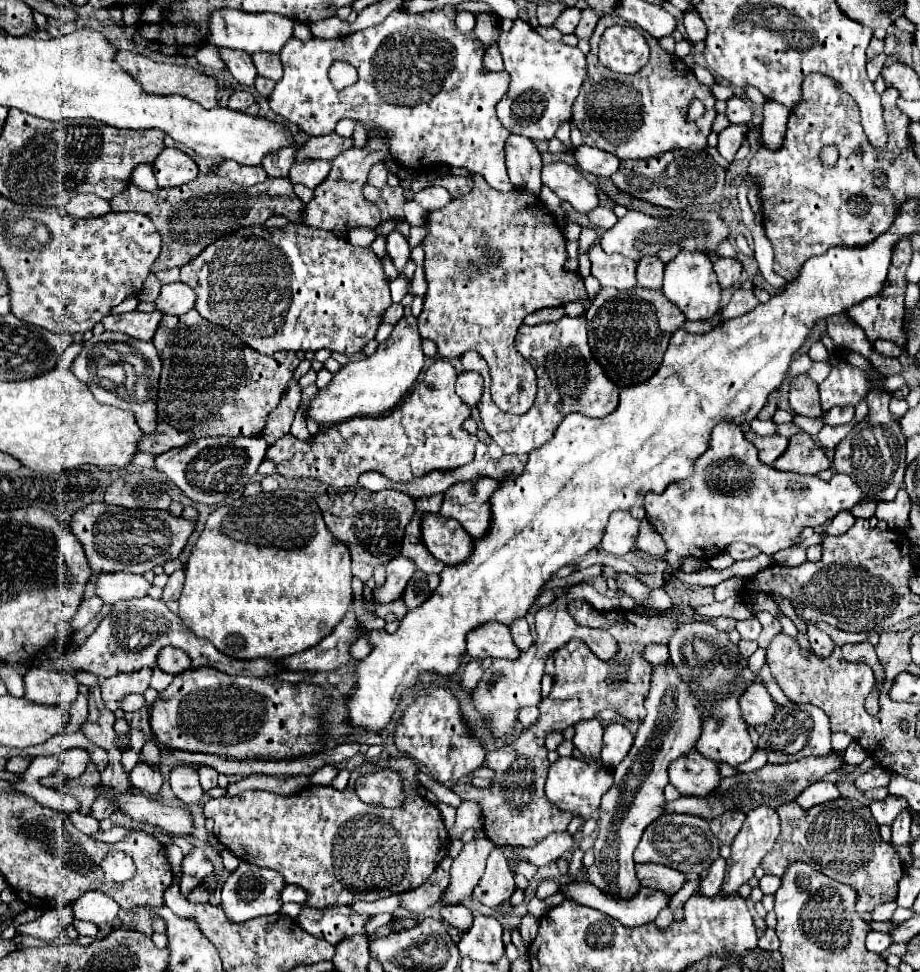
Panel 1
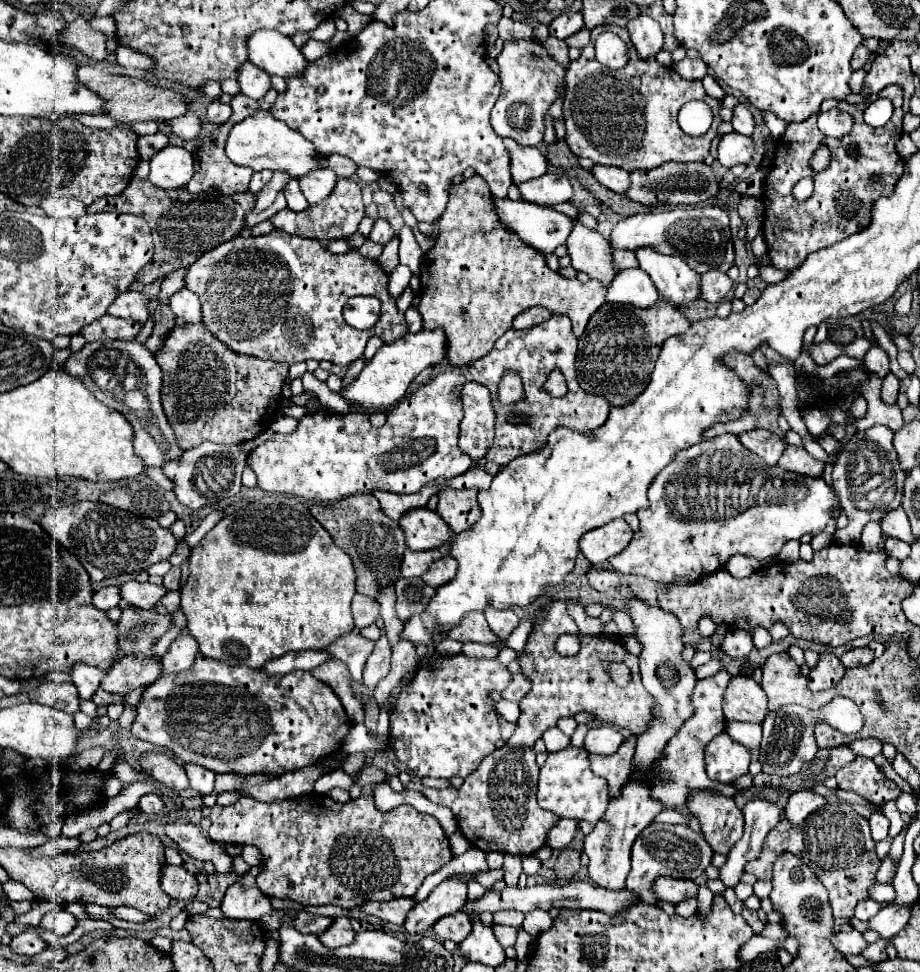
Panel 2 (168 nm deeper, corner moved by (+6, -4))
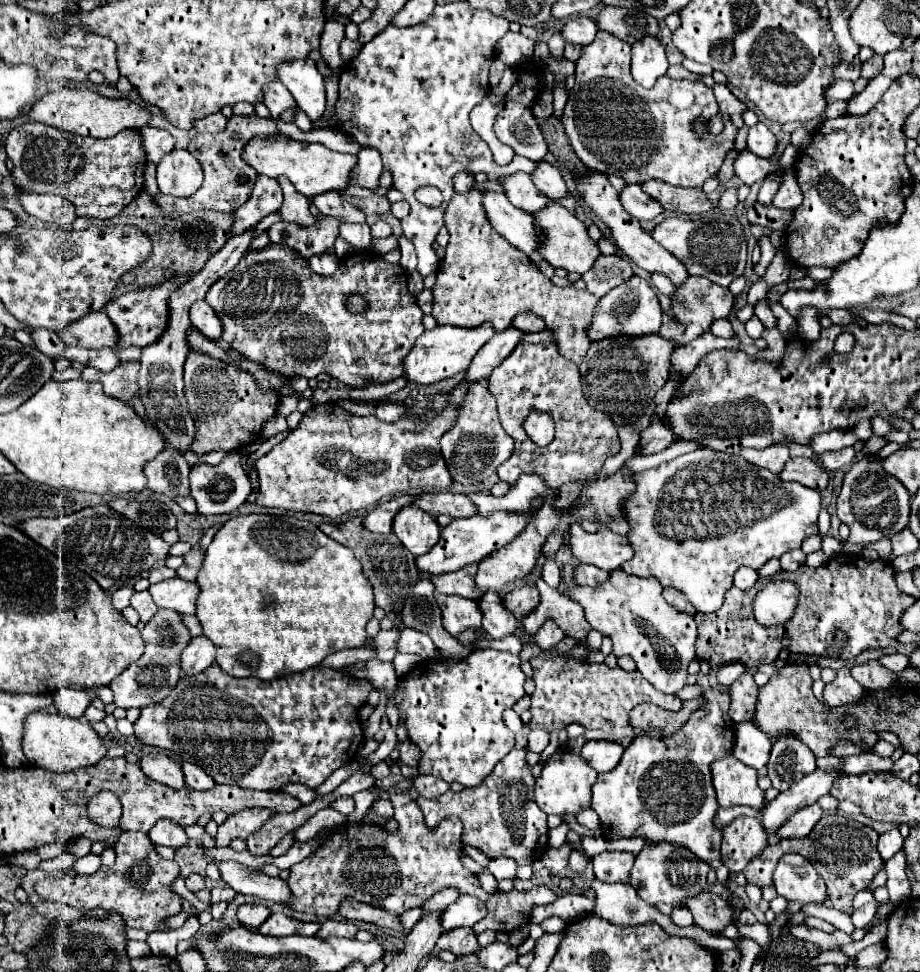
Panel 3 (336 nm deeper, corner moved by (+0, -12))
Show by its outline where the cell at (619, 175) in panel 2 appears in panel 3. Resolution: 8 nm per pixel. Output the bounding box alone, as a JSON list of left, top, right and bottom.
[620,186,664,220]

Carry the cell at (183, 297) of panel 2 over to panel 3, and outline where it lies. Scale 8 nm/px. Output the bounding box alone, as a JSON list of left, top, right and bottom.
[190,300,224,340]

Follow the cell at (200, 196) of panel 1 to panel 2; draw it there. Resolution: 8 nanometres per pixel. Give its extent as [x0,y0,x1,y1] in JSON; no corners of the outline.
[88,178,256,284]

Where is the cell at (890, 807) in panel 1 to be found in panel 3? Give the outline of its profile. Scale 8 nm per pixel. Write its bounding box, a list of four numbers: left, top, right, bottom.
[878,828,904,860]

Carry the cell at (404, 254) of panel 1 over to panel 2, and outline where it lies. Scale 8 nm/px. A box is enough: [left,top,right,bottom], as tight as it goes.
[370,218,394,246]

